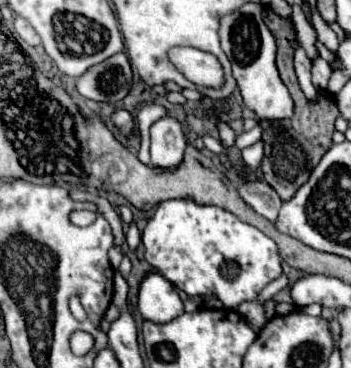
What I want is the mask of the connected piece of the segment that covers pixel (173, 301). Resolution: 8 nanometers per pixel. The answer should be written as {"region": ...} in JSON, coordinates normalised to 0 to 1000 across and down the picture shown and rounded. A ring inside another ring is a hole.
{"region":[[[444,736],[416,742],[399,769],[393,845],[410,867],[439,878],[473,878],[524,851],[519,813],[507,807],[501,780]]]}

